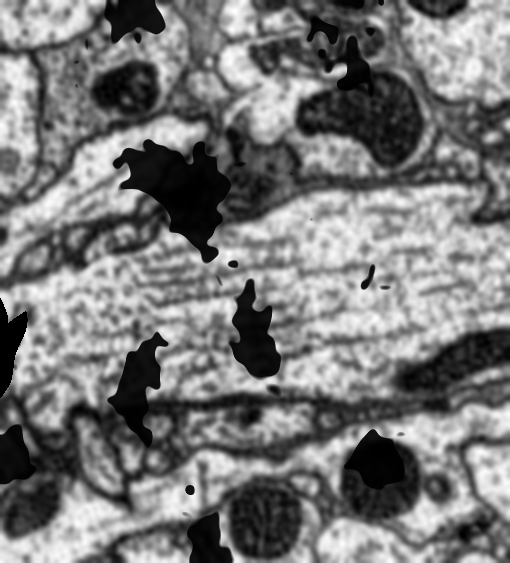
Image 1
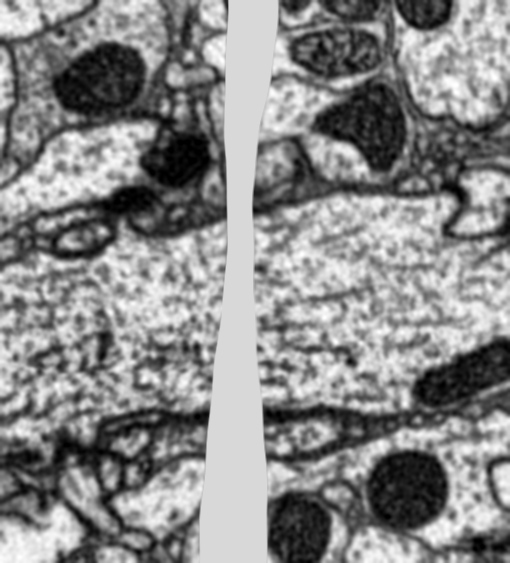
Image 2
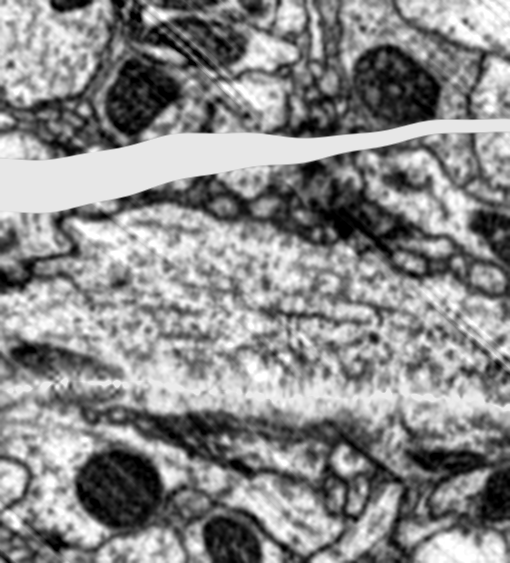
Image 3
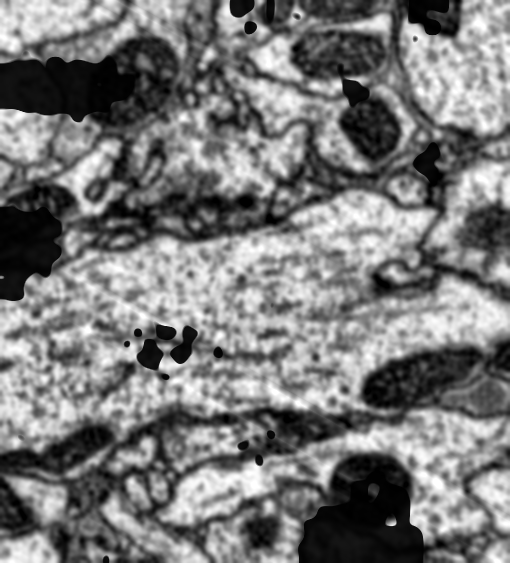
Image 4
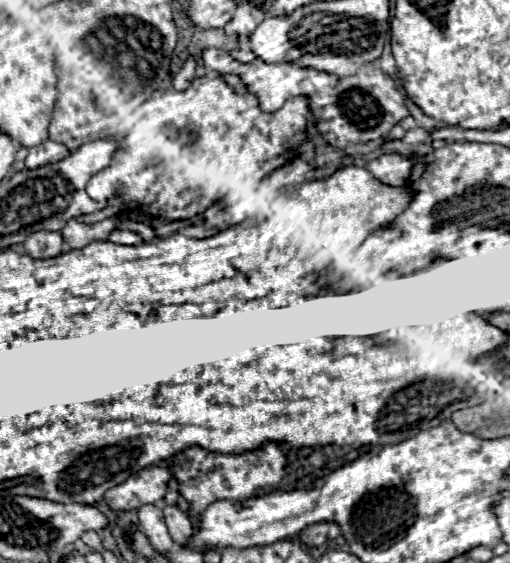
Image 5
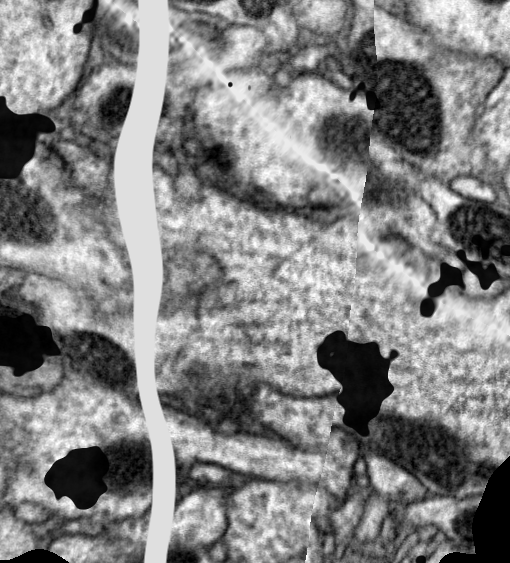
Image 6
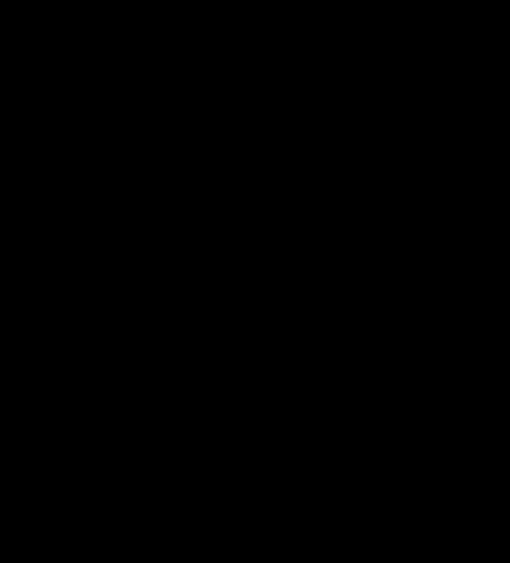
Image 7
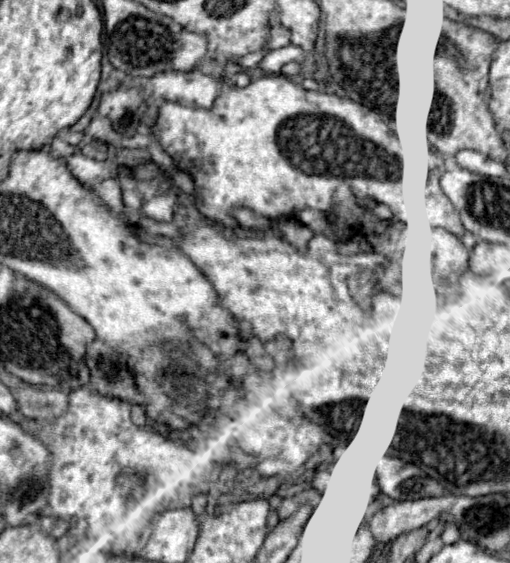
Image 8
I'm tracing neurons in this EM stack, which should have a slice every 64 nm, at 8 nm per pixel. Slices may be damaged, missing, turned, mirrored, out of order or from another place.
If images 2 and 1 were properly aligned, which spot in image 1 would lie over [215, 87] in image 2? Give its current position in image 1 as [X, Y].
[233, 96]

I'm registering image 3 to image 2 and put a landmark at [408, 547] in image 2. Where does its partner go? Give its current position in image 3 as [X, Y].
[116, 547]

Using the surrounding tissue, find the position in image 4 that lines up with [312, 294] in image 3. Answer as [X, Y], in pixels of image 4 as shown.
[199, 287]

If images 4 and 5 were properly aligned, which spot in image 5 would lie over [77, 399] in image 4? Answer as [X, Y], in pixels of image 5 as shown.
[91, 429]

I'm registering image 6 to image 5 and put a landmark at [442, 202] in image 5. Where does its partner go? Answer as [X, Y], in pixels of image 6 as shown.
[29, 202]

